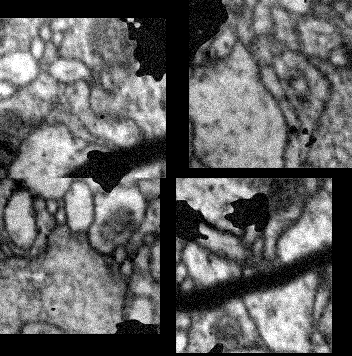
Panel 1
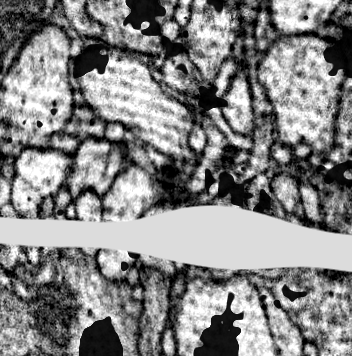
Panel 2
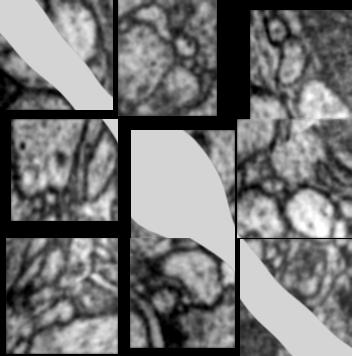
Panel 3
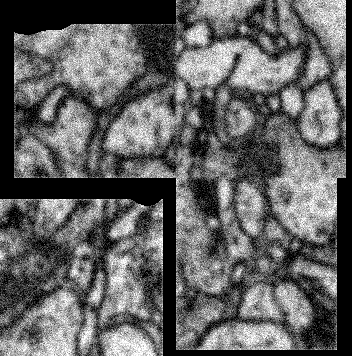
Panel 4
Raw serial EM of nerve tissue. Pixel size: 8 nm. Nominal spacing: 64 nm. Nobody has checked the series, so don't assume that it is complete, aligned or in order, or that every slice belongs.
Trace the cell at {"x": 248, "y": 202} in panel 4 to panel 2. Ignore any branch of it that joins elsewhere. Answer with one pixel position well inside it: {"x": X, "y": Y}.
{"x": 237, "y": 105}

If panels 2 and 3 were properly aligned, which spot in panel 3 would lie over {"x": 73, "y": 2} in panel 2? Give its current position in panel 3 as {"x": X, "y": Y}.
{"x": 298, "y": 56}

